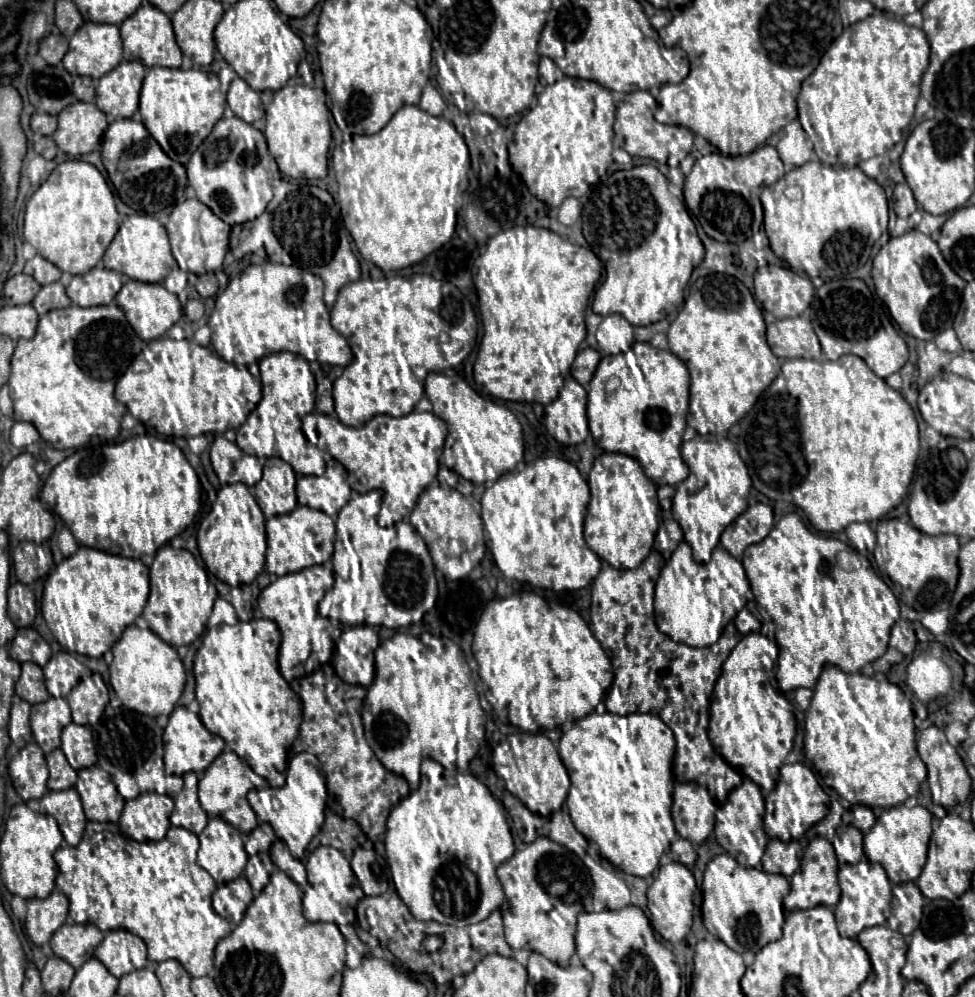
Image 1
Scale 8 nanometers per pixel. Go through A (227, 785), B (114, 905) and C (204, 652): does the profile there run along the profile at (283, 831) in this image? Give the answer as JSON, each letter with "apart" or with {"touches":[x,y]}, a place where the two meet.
{"A":{"touches":[250,804]},"B":"apart","C":{"touches":[283,785]}}

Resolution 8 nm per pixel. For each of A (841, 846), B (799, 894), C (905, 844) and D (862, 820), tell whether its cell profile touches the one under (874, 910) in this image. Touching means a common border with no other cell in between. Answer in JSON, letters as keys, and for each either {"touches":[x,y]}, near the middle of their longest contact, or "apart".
{"A":{"touches":[851,863]},"B":{"touches":[839,887]},"C":{"touches":[883,868]},"D":"apart"}

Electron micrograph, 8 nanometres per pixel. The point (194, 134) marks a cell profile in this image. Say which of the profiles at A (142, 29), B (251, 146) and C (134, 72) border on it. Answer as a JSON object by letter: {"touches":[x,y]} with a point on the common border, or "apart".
{"A":{"touches":[163,67]},"B":{"touches":[204,139]},"C":{"touches":[140,91]}}

